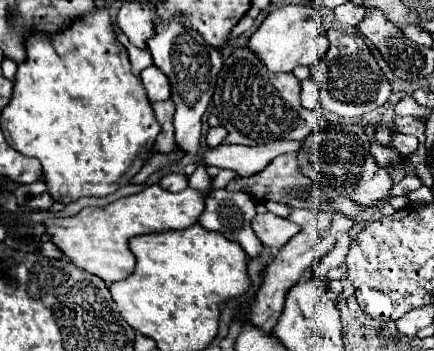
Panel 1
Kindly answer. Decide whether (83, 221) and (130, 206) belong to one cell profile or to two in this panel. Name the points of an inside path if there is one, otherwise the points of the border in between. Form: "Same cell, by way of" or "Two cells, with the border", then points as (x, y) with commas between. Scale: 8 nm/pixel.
Same cell, by way of (107, 218)

